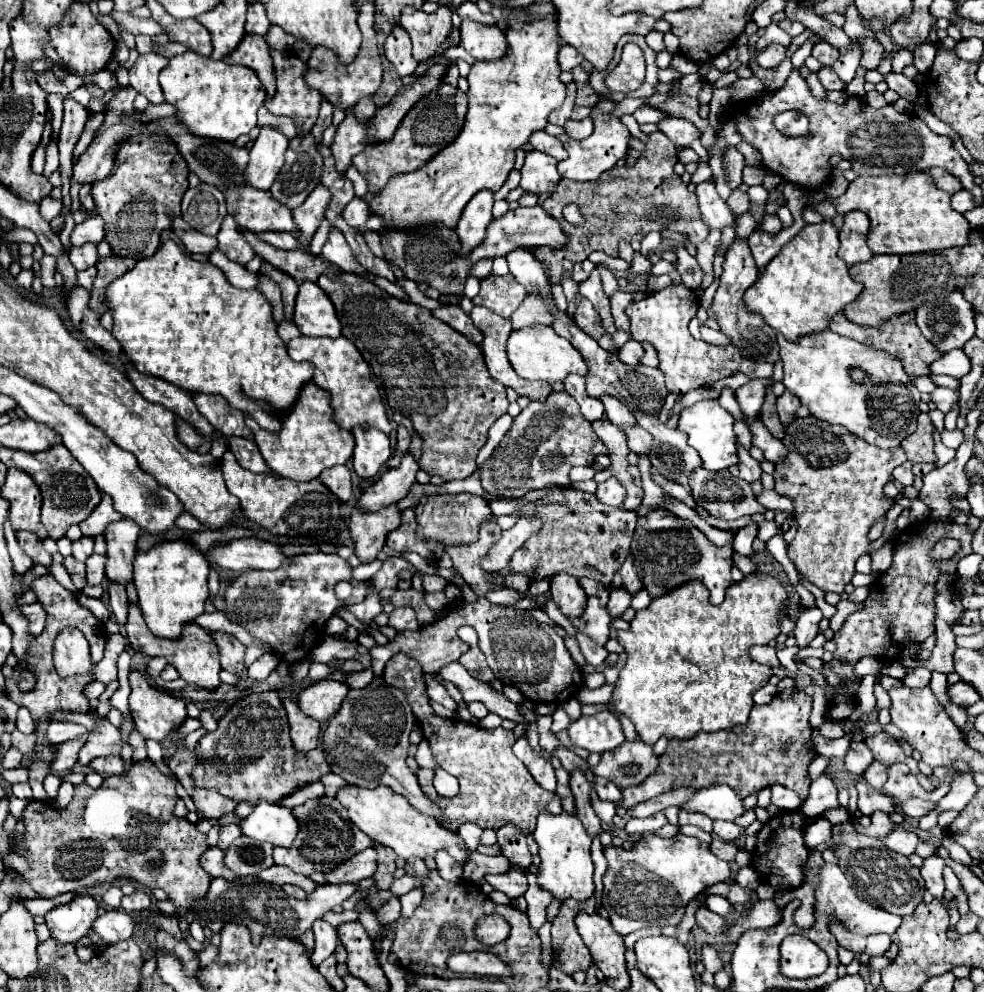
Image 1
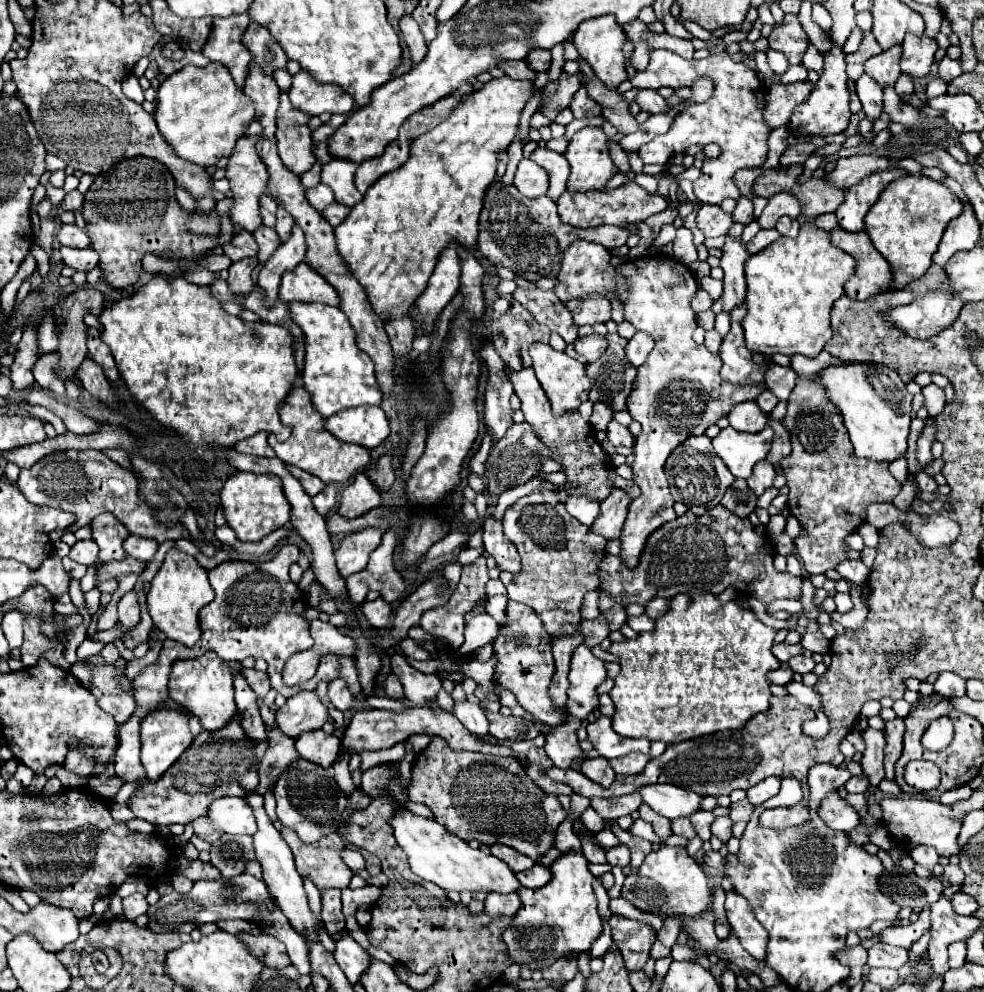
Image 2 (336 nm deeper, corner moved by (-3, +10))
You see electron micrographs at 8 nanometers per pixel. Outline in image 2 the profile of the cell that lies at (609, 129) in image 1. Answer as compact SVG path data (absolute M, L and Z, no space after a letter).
M583 127L577 131L569 141L565 159L571 165L567 189L575 193L603 189L617 171L609 155L607 135L599 127Z

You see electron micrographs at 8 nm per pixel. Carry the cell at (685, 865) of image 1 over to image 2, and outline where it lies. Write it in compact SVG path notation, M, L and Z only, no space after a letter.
M663 845L659 851L651 851L639 867L639 873L631 873L625 877L621 897L629 899L641 911L654 913L660 917L663 914L666 917L695 917L701 915L713 901L713 893L703 869L695 863L693 857L687 855L683 847L675 849L669 845Z

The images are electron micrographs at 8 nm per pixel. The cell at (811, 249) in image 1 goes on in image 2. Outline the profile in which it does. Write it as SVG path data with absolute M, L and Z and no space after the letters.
M803 223L801 231L795 239L791 237L779 237L771 247L765 247L757 255L751 255L745 267L747 277L747 315L743 319L745 329L745 345L753 353L761 355L807 355L817 357L827 339L831 339L831 327L829 327L829 313L833 303L843 295L845 281L853 275L855 259L847 255L843 249L837 249L831 245L829 233L823 229L817 229L813 223Z

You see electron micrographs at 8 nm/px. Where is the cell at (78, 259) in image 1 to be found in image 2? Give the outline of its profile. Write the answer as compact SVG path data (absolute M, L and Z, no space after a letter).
M61 247L61 257L63 263L75 271L91 271L99 263L99 255L87 247L87 249L71 249L71 247Z

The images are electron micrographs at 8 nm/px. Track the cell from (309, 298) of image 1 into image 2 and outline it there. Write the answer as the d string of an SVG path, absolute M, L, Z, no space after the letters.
M301 263L299 267L283 273L279 299L283 303L319 301L319 303L327 303L327 305L339 305L337 291L331 285L327 285L325 279L307 263Z

